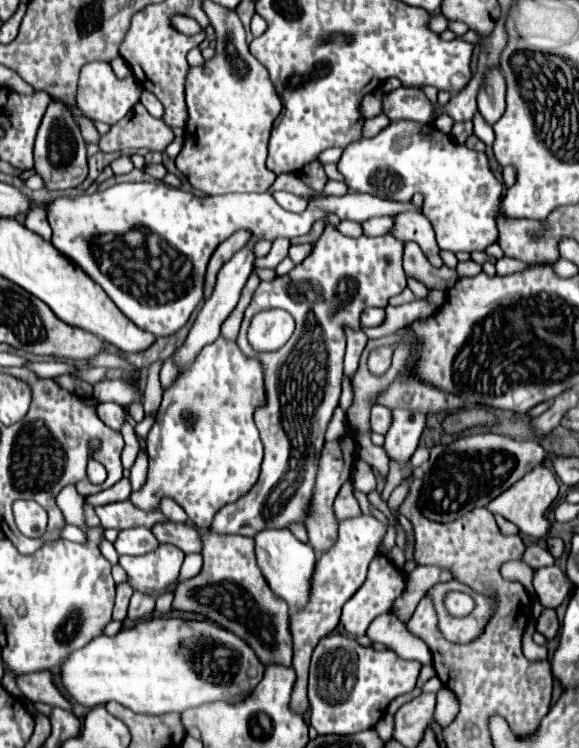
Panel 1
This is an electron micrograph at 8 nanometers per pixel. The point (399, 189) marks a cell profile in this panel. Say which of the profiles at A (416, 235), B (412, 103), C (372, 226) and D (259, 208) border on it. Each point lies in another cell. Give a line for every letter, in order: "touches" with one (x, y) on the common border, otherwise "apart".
A: touches (433, 229)
B: touches (412, 121)
C: apart
D: touches (379, 196)

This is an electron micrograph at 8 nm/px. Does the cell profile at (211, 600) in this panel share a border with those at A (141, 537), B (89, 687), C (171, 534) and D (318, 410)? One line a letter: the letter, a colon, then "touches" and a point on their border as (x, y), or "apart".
A: apart
B: touches (243, 641)
C: touches (202, 542)
D: touches (230, 535)

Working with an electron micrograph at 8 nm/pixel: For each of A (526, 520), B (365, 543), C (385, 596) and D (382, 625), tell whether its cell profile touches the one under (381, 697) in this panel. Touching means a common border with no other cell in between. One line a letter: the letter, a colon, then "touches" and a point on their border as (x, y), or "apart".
A: apart
B: touches (309, 664)
C: touches (350, 636)
D: touches (404, 657)

